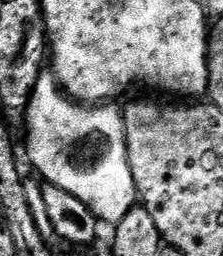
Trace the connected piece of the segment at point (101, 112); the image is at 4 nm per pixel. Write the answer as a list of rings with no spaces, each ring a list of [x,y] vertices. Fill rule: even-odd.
[[[44,73],[36,81],[36,89],[30,98],[29,107],[24,112],[24,119],[30,122],[30,159],[49,186],[64,189],[64,193],[72,193],[72,197],[80,197],[80,201],[84,201],[84,205],[88,205],[88,209],[92,209],[94,216],[103,224],[118,224],[124,213],[136,206],[138,190],[132,181],[128,165],[126,132],[123,130],[124,115],[119,108],[117,111],[114,105],[75,105],[64,94],[53,74]],[[86,135],[106,135],[106,148],[103,149],[98,163],[92,164],[91,167],[81,167],[80,164],[74,163],[74,146],[84,142]]]

